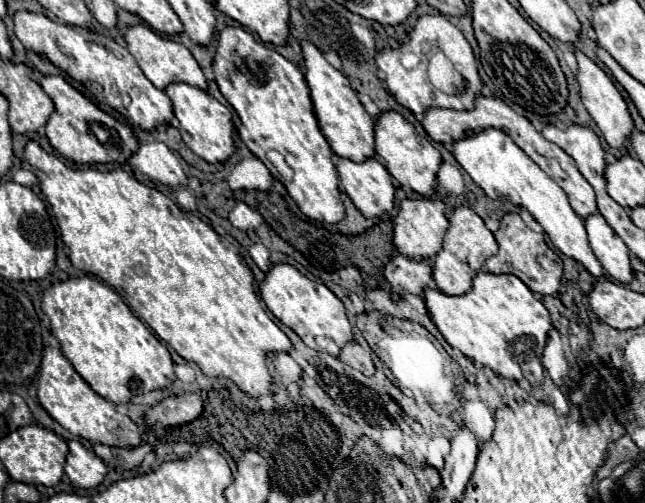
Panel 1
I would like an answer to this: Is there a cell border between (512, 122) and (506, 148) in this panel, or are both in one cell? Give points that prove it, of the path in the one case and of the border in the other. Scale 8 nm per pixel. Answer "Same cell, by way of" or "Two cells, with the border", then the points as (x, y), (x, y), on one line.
Two cells, with the border (452, 144), (460, 141), (460, 139), (464, 139), (468, 135), (477, 135), (482, 131), (486, 131), (486, 129), (500, 129), (552, 179)

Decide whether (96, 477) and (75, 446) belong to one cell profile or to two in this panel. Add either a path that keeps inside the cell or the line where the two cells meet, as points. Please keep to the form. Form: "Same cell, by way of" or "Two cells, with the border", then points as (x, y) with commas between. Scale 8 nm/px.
Same cell, by way of (86, 471), (82, 460)

